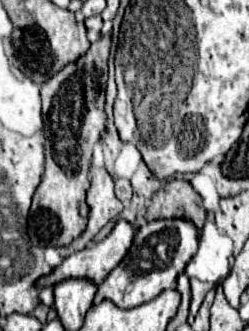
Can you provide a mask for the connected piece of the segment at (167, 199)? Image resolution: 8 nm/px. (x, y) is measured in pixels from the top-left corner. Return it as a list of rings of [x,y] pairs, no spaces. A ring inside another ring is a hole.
[[[169,180],[157,194],[153,196],[145,218],[159,220],[159,218],[187,218],[195,222],[197,228],[205,224],[205,208],[201,196],[193,190],[187,180]]]

